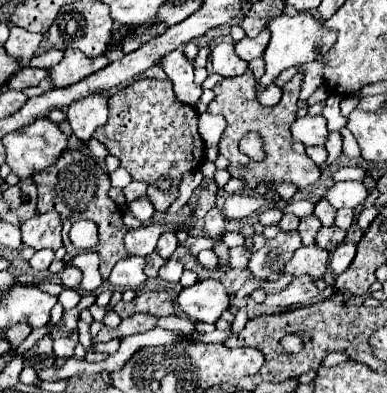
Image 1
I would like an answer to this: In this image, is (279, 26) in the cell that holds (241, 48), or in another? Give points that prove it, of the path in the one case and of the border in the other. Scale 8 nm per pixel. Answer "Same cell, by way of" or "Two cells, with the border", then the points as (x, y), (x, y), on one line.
Two cells, with the border (263, 58), (264, 51), (266, 50), (266, 47), (268, 46), (271, 37), (270, 30), (267, 28)

